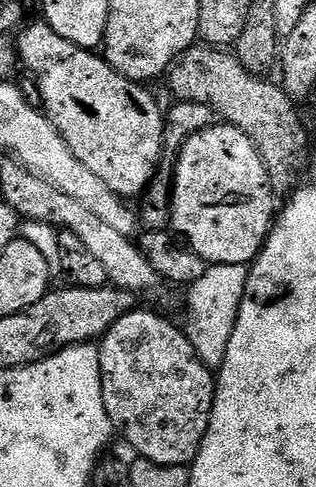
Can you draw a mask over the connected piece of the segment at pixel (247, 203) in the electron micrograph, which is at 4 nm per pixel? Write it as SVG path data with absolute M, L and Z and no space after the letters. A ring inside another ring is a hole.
M218 121L215 126L208 127L199 133L189 136L188 141L181 146L181 152L177 158L177 165L173 168L173 222L171 227L196 255L203 257L206 265L249 265L260 255L261 248L265 245L265 238L269 236L269 232L273 229L275 222L273 198L275 198L273 182L269 179L267 169L263 165L263 157L259 157L255 145L251 141L251 137L247 137L247 133L243 133L243 129L234 127L232 123Z

